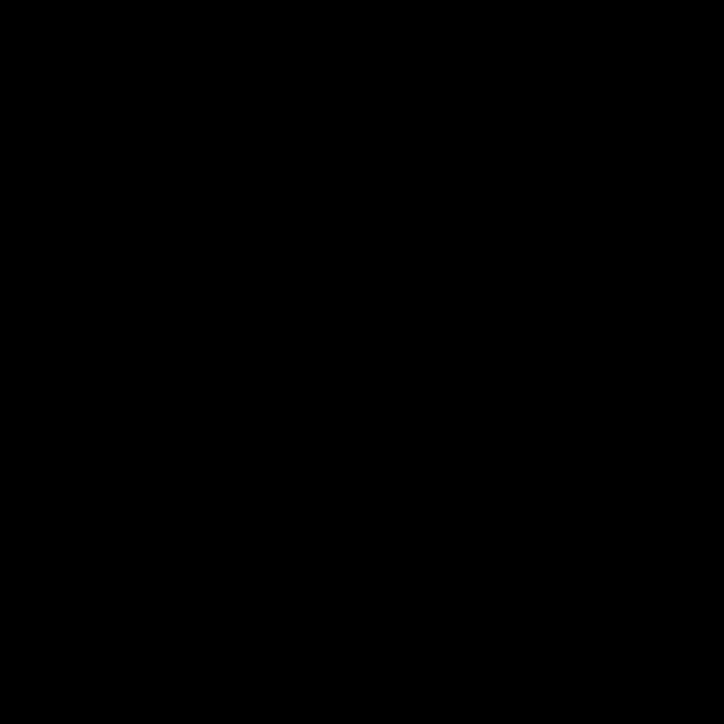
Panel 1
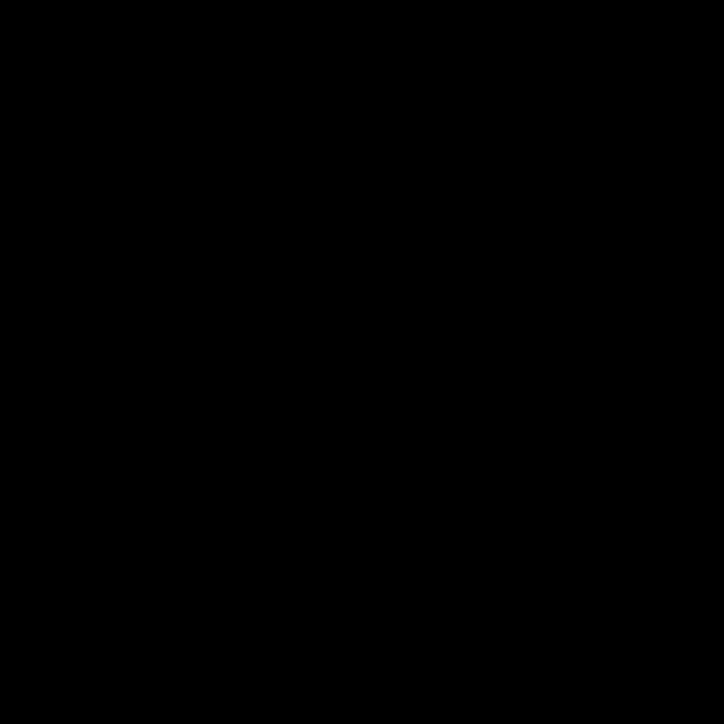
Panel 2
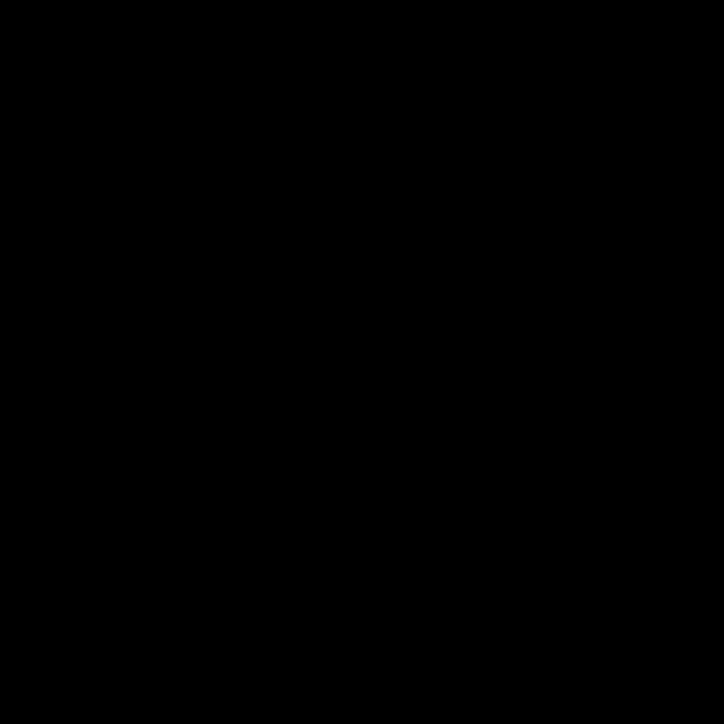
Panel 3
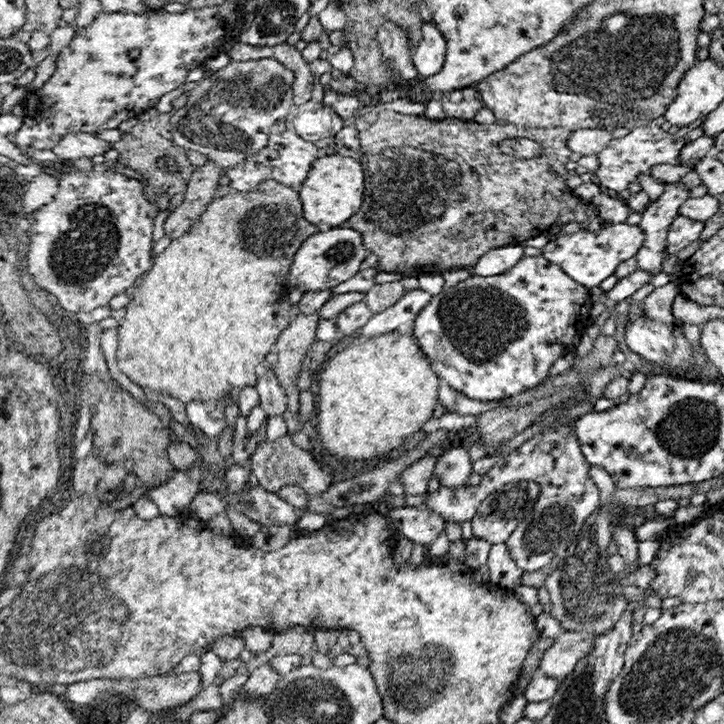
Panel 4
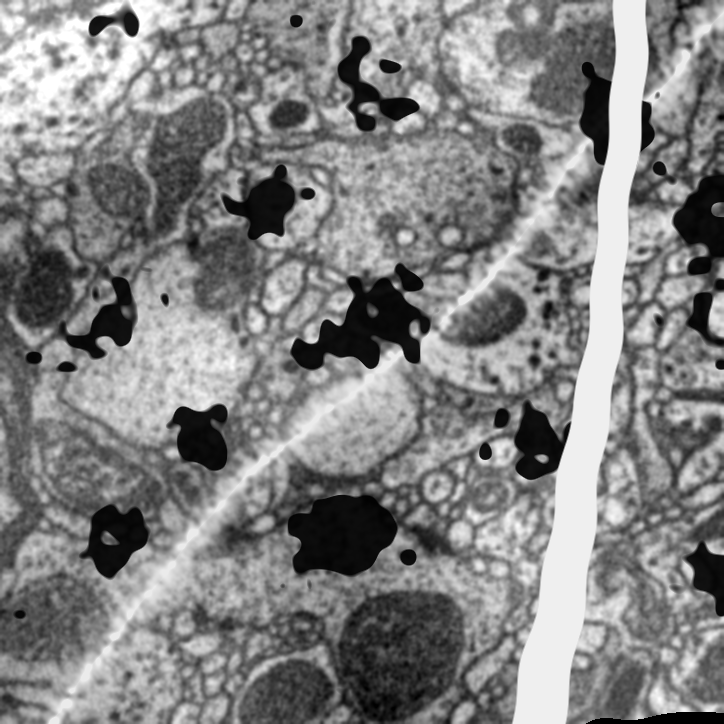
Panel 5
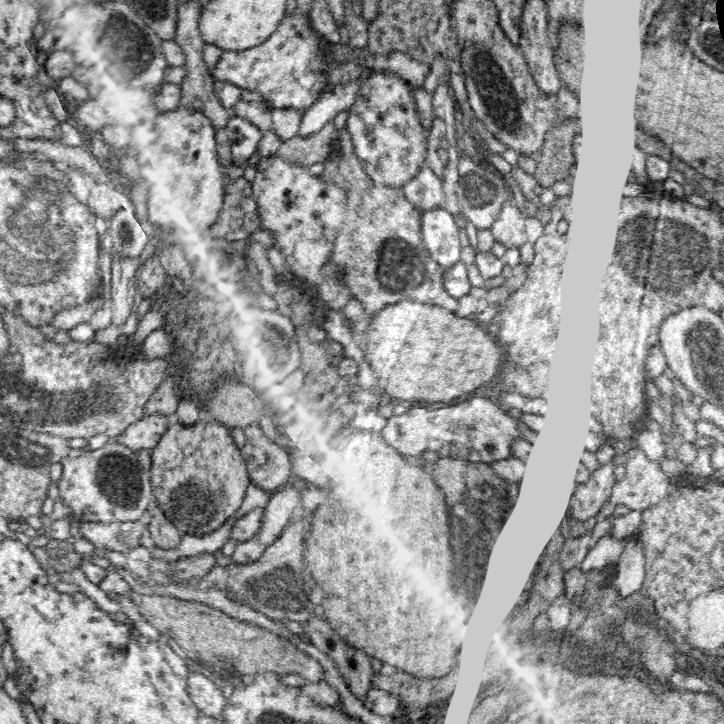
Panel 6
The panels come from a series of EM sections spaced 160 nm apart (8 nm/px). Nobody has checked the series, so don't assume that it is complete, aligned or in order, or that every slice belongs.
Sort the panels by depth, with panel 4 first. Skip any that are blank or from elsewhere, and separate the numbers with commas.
4, 5, 6

